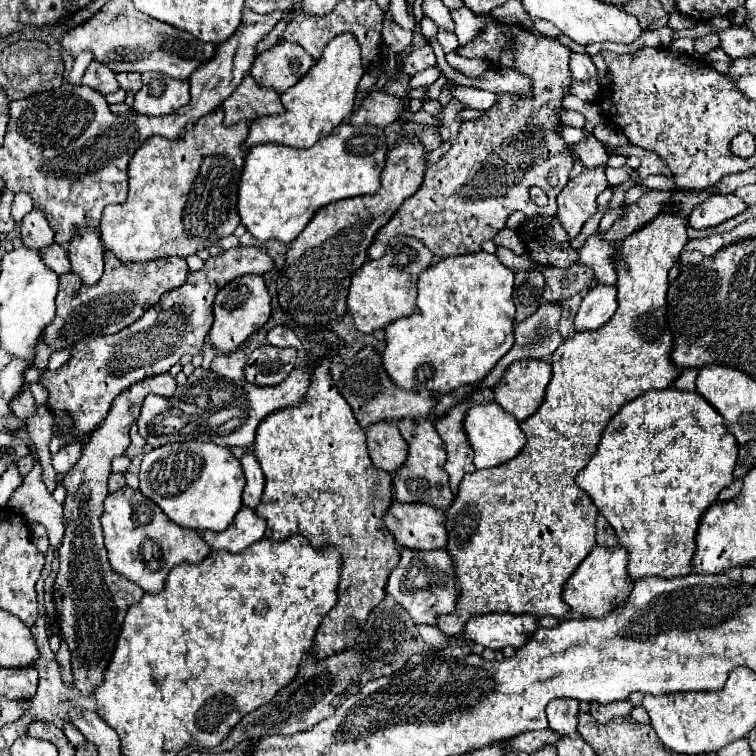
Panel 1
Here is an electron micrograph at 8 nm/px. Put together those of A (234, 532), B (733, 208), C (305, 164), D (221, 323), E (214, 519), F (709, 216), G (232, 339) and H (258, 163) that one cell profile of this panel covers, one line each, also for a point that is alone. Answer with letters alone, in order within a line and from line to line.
A
B F
C H
D G
E

